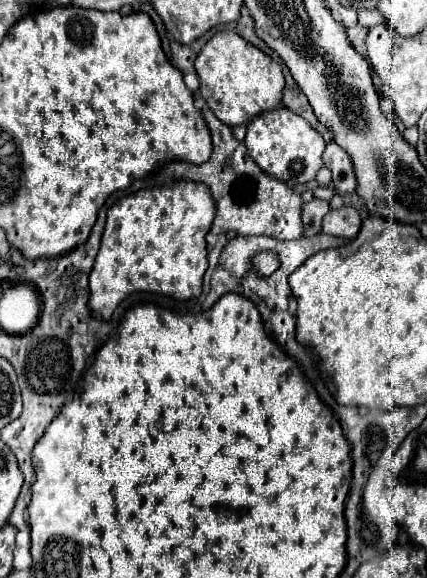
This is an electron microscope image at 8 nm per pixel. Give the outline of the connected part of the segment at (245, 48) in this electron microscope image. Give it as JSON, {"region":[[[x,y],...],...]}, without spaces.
{"region":[[[224,29],[214,33],[214,37],[196,57],[196,73],[200,77],[200,93],[204,101],[214,111],[214,115],[228,127],[246,125],[256,115],[272,111],[282,103],[282,67],[234,31]]]}

